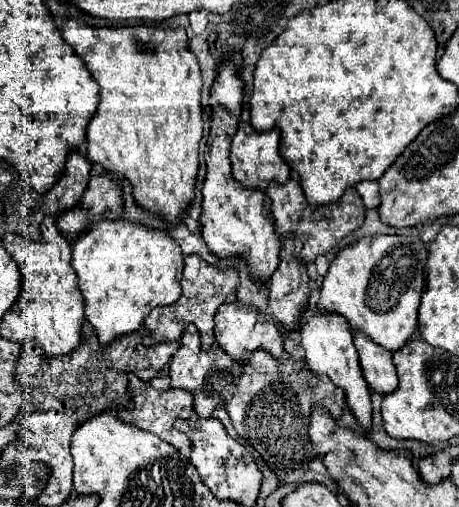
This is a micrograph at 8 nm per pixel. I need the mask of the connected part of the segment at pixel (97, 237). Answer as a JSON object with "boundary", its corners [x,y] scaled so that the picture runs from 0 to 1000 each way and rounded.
{"boundary":[[[227,430],[218,438],[196,442],[157,481],[157,525],[170,540],[170,564],[187,588],[187,631],[209,647],[218,679],[240,679],[248,667],[292,655],[331,607],[379,600],[397,580],[397,521],[401,501],[362,454],[279,438],[275,430]]]}

